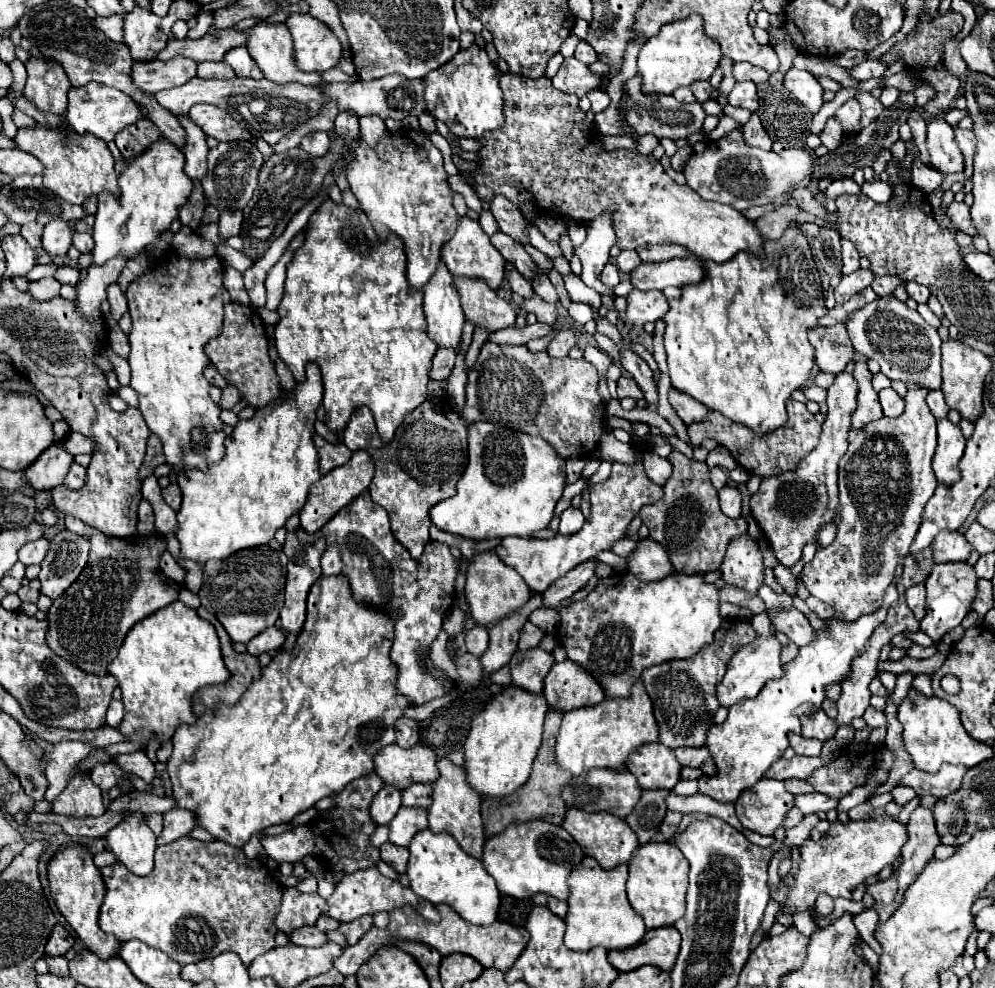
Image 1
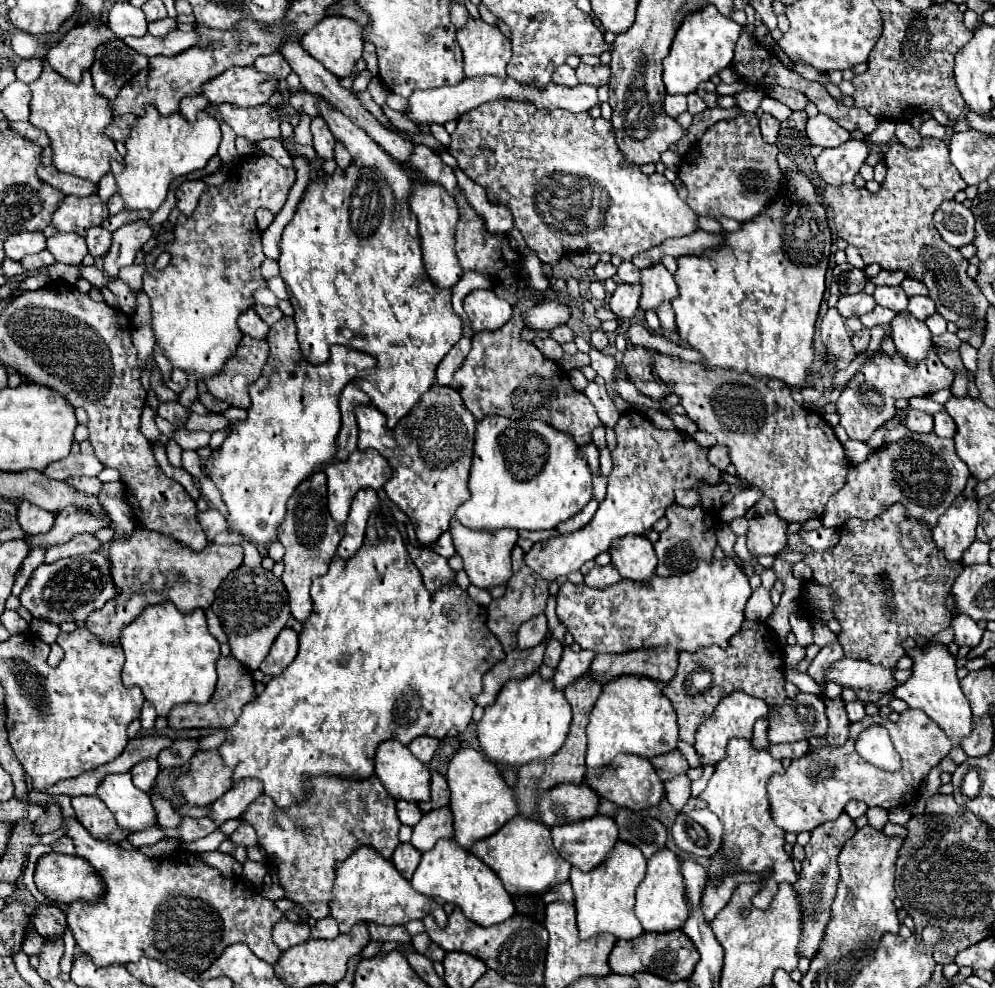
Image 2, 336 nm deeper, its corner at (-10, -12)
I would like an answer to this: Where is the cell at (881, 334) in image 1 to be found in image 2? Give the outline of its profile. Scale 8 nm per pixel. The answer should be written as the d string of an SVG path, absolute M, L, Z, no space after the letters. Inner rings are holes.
M856 293L856 295L843 295L836 303L836 309L840 311L842 317L860 317L867 313L870 308L874 308L876 302L872 295L866 293Z

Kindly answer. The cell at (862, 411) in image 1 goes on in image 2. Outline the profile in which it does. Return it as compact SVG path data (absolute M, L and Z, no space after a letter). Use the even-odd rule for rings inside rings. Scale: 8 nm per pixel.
M934 347L920 363L916 363L916 369L908 367L908 363L904 363L904 357L898 351L892 355L878 351L868 357L858 369L858 373L848 381L846 389L836 401L836 413L840 415L840 425L846 429L850 439L868 441L882 423L896 415L896 399L924 397L940 389L950 389L952 381L954 373L942 363Z

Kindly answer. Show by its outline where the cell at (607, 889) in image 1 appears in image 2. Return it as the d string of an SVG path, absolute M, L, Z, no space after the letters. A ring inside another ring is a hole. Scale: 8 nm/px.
M616 841L616 847L608 853L608 859L594 867L588 873L580 869L570 871L570 883L576 895L576 913L578 913L578 931L582 939L590 939L598 933L612 933L616 939L634 939L644 929L634 913L634 893L640 881L646 875L646 857L638 847L630 843Z

